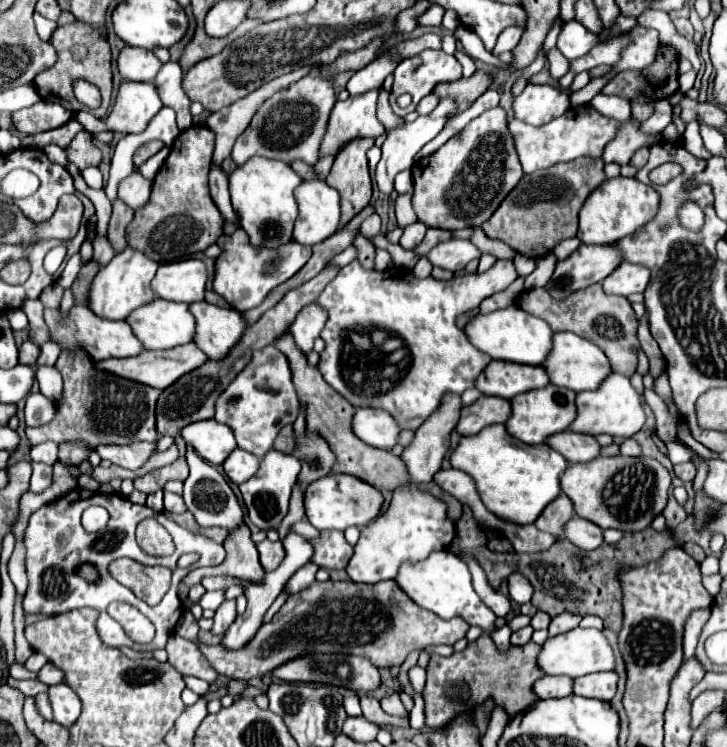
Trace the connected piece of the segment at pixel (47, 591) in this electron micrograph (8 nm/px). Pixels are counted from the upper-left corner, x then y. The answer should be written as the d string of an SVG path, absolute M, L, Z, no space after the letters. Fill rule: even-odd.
M78 490L78 492L68 492L62 498L58 498L58 502L52 504L44 504L40 510L36 510L30 516L28 528L24 532L24 546L26 546L26 574L28 574L28 592L24 596L24 612L26 614L62 614L68 610L76 610L76 608L96 608L100 612L100 620L96 622L96 630L98 636L104 644L108 646L128 646L134 650L156 650L156 648L164 648L168 636L172 634L176 622L182 616L182 602L178 598L178 584L182 582L182 578L192 570L190 568L178 568L176 560L184 554L184 552L200 552L200 566L218 566L224 562L226 558L226 550L222 544L202 536L202 534L194 534L186 528L182 528L180 524L176 524L172 518L168 518L164 512L152 510L148 506L138 506L132 504L130 500L126 500L126 496L120 494L100 494L100 492L90 492L90 490ZM88 506L104 506L110 512L110 520L108 526L104 530L98 532L86 532L80 516ZM148 516L156 516L158 522L162 522L164 528L168 528L170 534L174 534L174 544L176 550L172 556L150 556L146 554L134 536L134 530L138 526L140 520L148 518ZM118 556L128 556L140 564L162 564L166 568L172 570L172 586L164 596L164 602L160 602L158 606L148 606L146 602L138 600L130 588L126 586L118 586L118 582L108 574L108 564L112 560L116 560ZM82 564L92 564L98 570L98 578L96 580L86 580L82 576L78 576L78 566ZM110 602L128 602L132 606L136 606L156 628L156 636L152 642L148 644L136 644L124 630L122 626L106 612Z

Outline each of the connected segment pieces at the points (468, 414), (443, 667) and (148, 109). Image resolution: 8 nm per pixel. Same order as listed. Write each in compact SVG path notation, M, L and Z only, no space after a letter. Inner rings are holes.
M482 396L474 404L462 408L462 416L458 420L456 430L460 436L476 436L482 428L490 424L506 424L510 418L512 406L506 402L506 398L494 398L494 396Z
M482 634L476 642L468 642L468 646L462 652L454 652L448 658L442 658L438 654L432 654L430 662L428 662L428 676L426 676L426 686L424 686L424 702L426 702L426 726L432 730L442 730L444 726L448 726L452 720L456 720L460 714L470 714L476 712L480 706L484 704L494 704L494 706L502 706L508 714L508 720L516 718L518 714L522 714L524 710L528 710L530 706L534 706L540 698L534 694L534 682L538 678L542 678L542 668L538 666L538 654L540 654L542 646L528 642L524 646L510 646L506 652L500 652L492 638L488 634ZM458 684L462 684L462 700L458 702Z
M122 82L110 116L98 119L90 112L80 111L76 119L91 134L100 130L140 134L146 130L148 122L158 114L160 108L162 102L152 82Z

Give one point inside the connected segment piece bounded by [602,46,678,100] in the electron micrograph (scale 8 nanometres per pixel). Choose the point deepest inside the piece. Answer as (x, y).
(660, 80)

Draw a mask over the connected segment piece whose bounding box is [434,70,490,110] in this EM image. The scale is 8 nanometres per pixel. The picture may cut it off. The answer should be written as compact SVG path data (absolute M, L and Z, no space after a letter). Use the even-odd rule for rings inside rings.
M478 70L470 78L460 78L458 82L452 82L452 84L448 82L448 84L436 86L434 92L440 98L454 96L460 102L460 110L466 110L470 106L470 102L474 102L478 96L482 96L486 92L488 86L490 86L490 76L482 70Z

